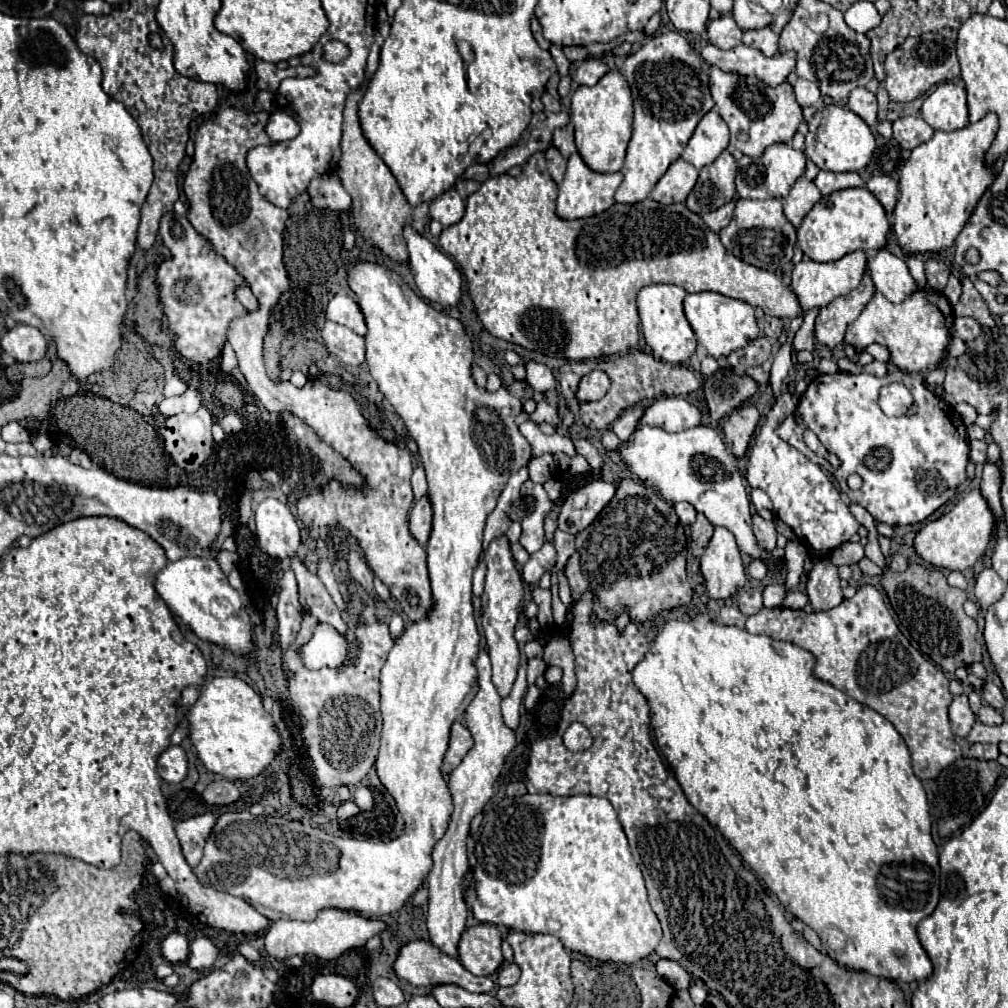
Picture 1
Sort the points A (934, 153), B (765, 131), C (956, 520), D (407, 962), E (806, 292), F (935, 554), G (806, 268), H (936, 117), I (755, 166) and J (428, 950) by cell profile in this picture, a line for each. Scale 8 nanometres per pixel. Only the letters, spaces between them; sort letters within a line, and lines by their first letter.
A
B
C F
D J
E G
H
I

